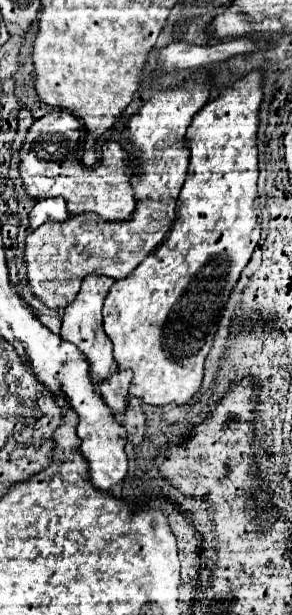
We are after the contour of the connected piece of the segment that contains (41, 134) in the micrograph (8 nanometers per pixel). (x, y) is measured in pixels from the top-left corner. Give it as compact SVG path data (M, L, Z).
M46 113L44 117L36 119L32 127L26 133L26 139L20 149L20 179L24 183L24 191L34 197L34 199L44 199L44 197L58 197L62 195L66 199L66 207L70 213L96 213L102 219L130 219L134 211L134 193L128 181L128 165L130 165L130 153L120 147L120 159L112 159L112 167L86 167L80 161L82 155L82 143L84 143L84 127L82 123L70 115L70 113Z

